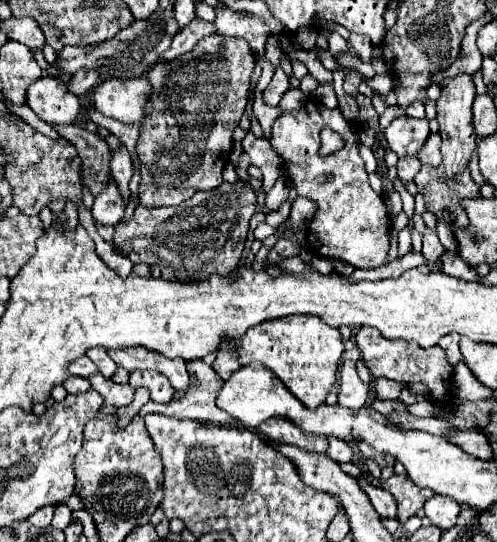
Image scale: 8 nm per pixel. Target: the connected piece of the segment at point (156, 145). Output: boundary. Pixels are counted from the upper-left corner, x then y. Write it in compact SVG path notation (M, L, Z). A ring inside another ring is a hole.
M211 35L201 39L191 53L175 61L157 61L149 69L147 79L153 85L153 95L145 107L149 119L143 121L137 143L141 159L141 205L179 205L197 191L221 185L221 171L231 155L231 135L245 113L255 63L255 53L251 53L251 47L241 37ZM205 43L221 45L215 49L215 55L207 55L209 47Z

